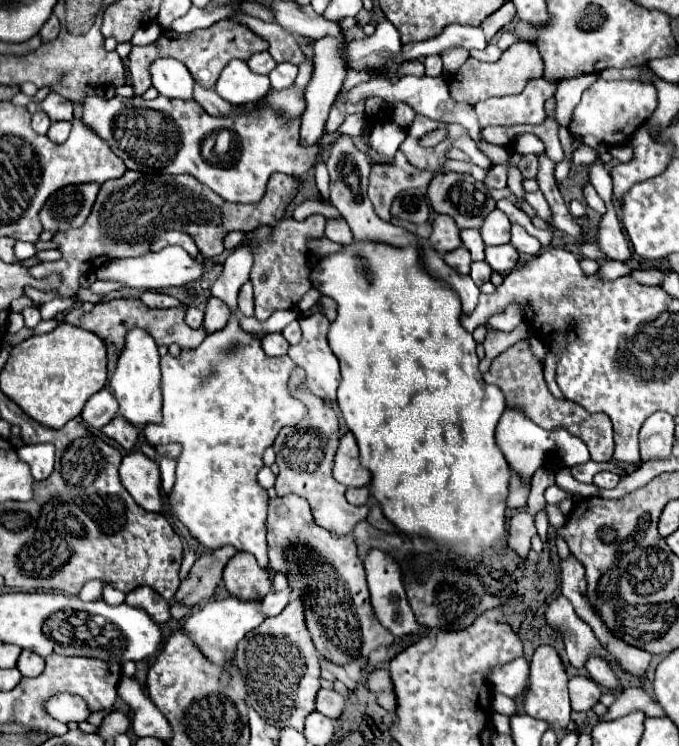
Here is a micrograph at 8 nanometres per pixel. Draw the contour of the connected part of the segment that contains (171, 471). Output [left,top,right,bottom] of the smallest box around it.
[159,456,177,492]

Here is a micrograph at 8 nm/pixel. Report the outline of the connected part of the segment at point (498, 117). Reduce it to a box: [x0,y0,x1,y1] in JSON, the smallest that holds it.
[475,78,557,128]

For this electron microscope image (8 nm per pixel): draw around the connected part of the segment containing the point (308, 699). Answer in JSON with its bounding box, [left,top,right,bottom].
[235,598,321,730]

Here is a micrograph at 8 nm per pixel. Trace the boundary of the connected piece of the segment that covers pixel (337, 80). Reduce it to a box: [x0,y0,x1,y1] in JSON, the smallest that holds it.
[301,38,347,146]

